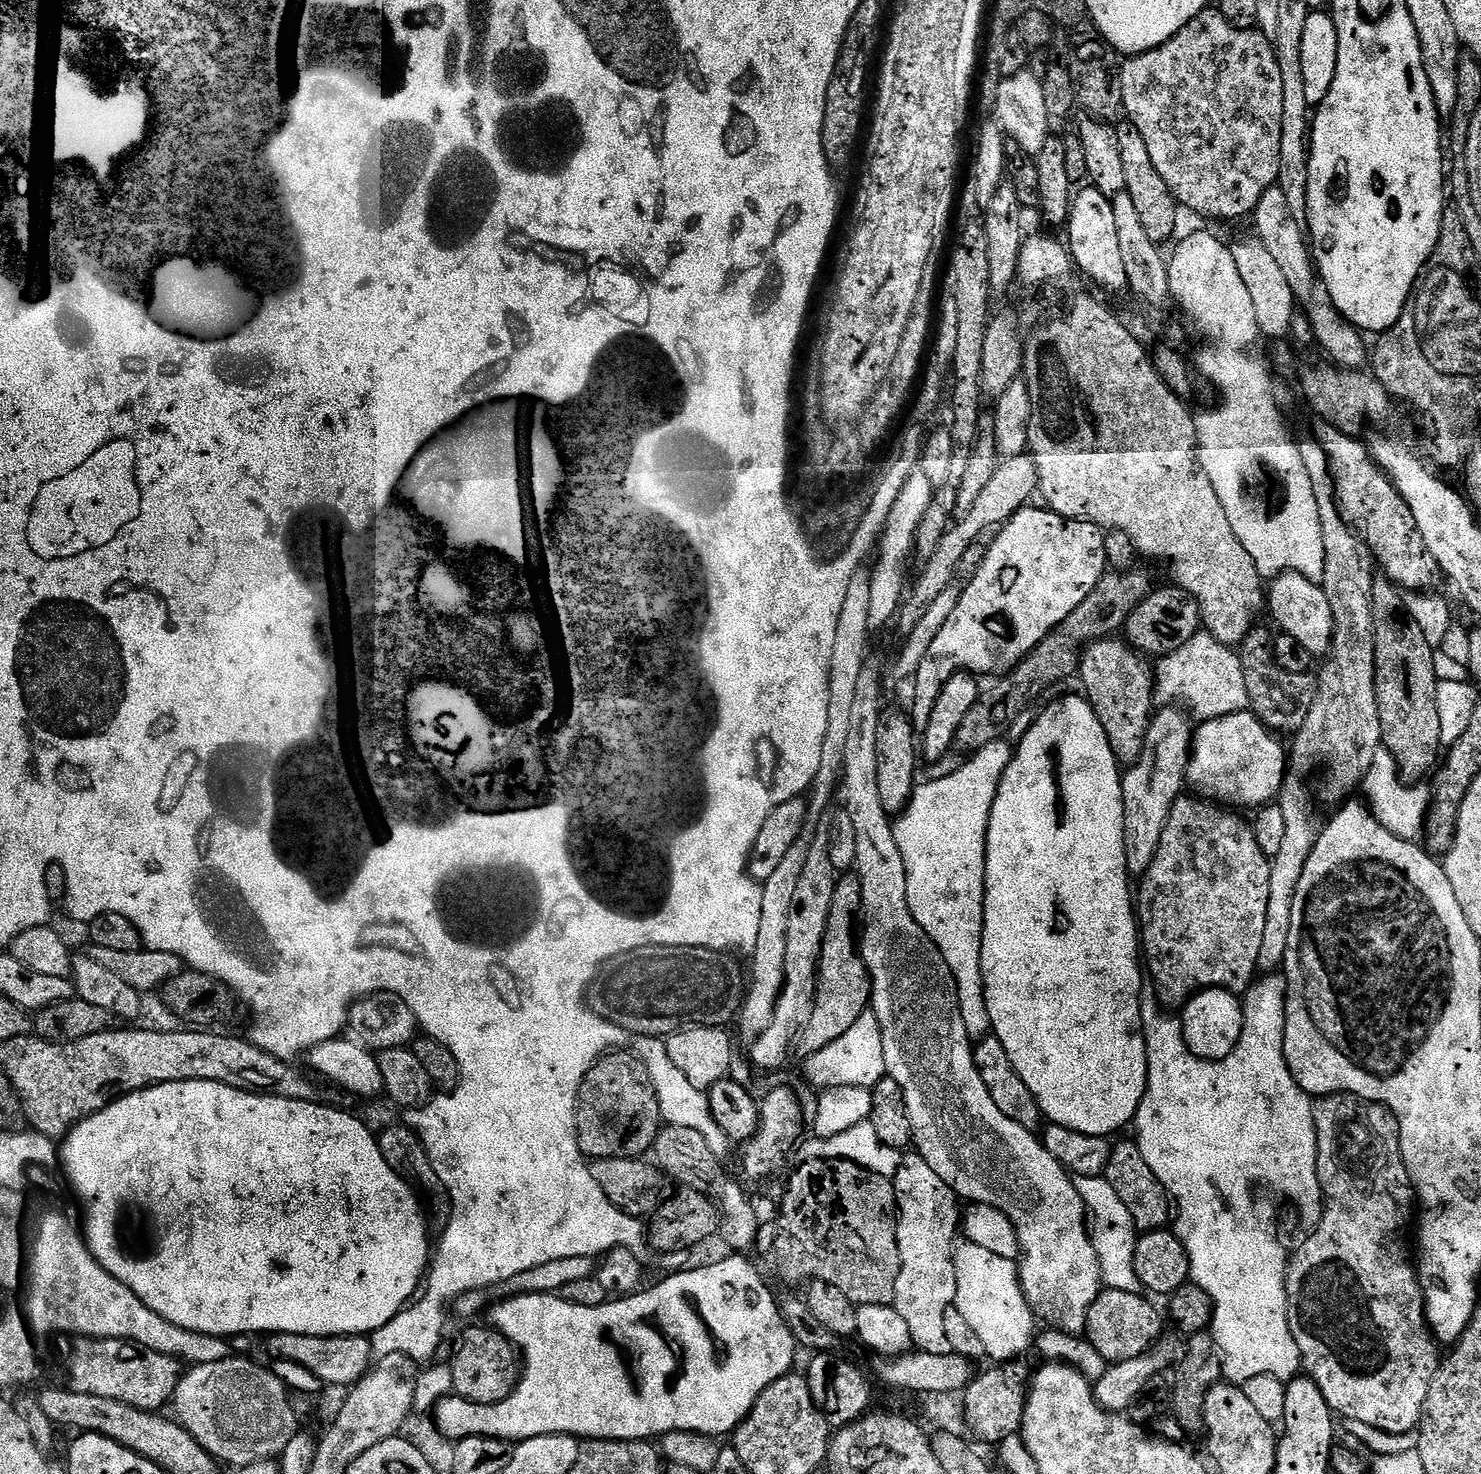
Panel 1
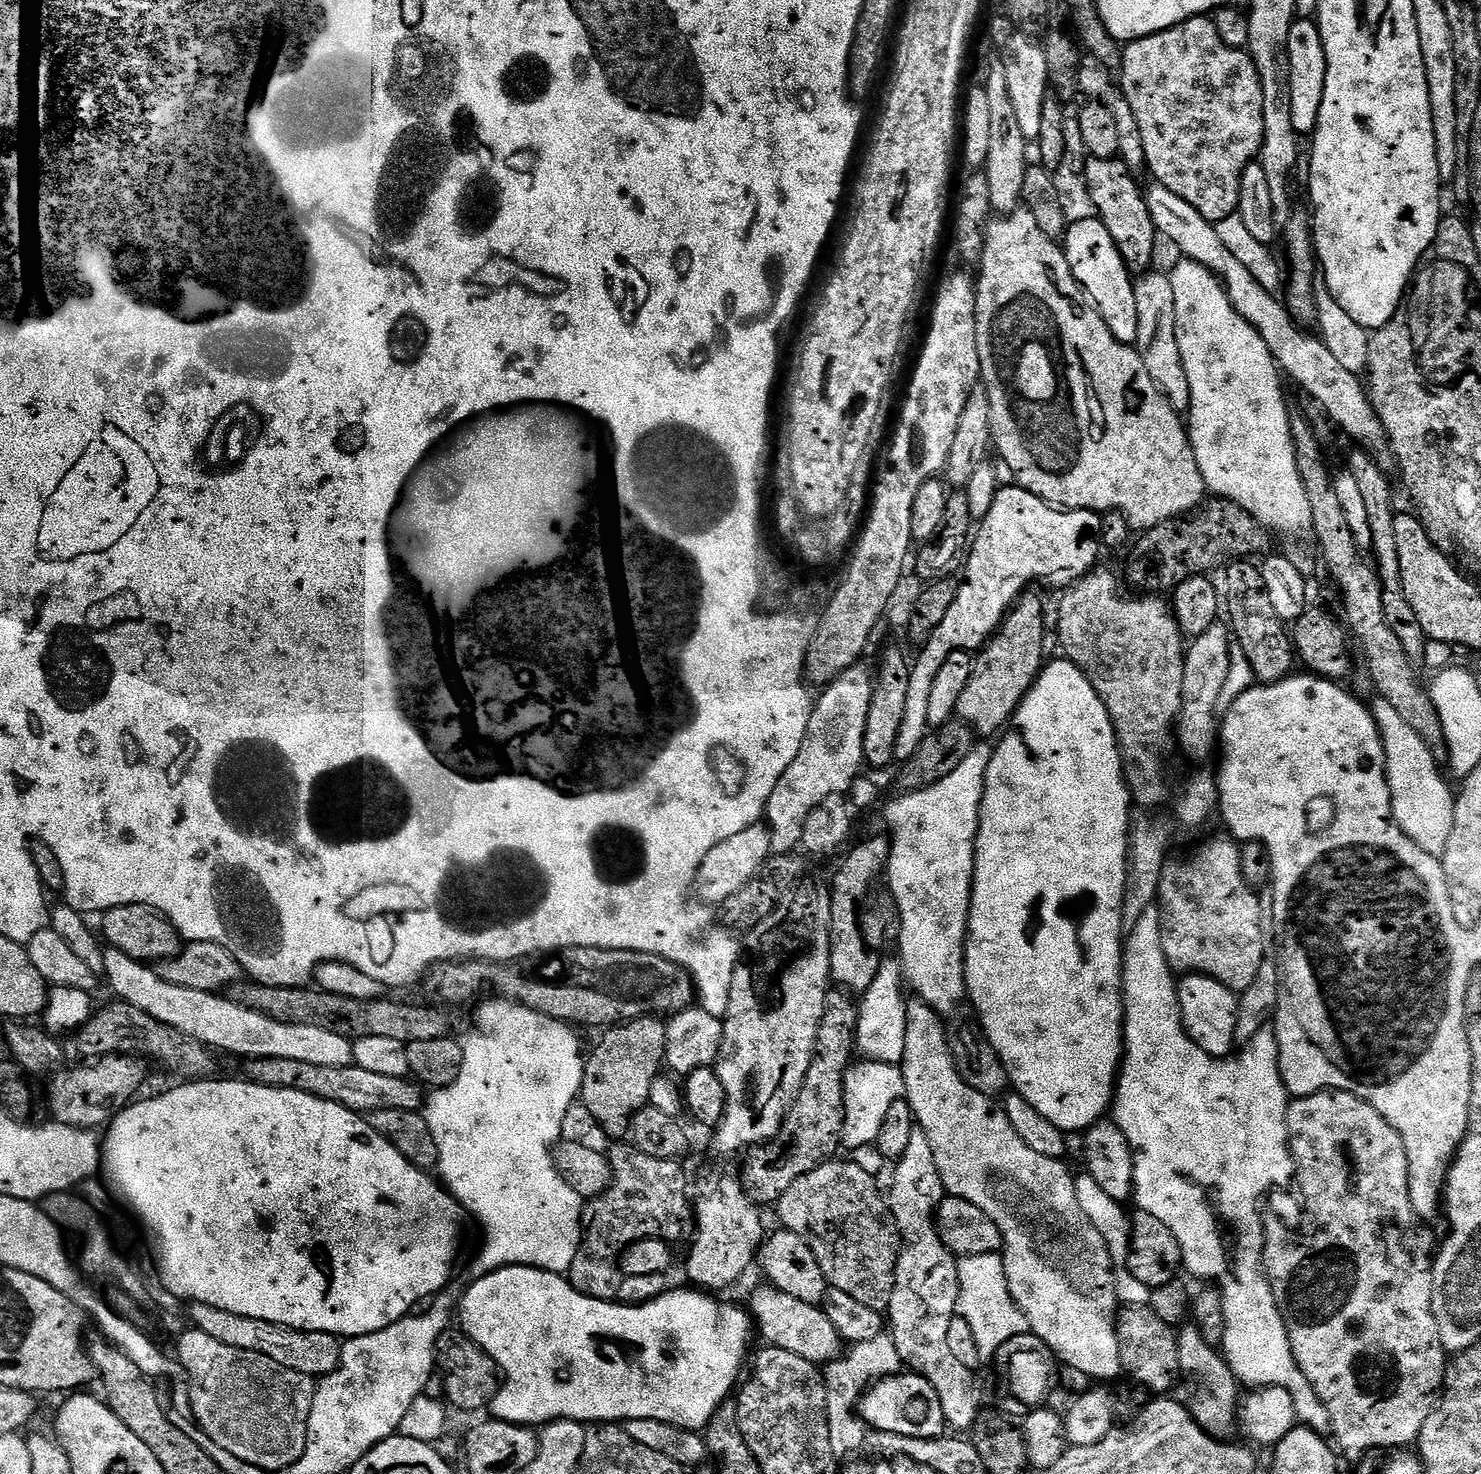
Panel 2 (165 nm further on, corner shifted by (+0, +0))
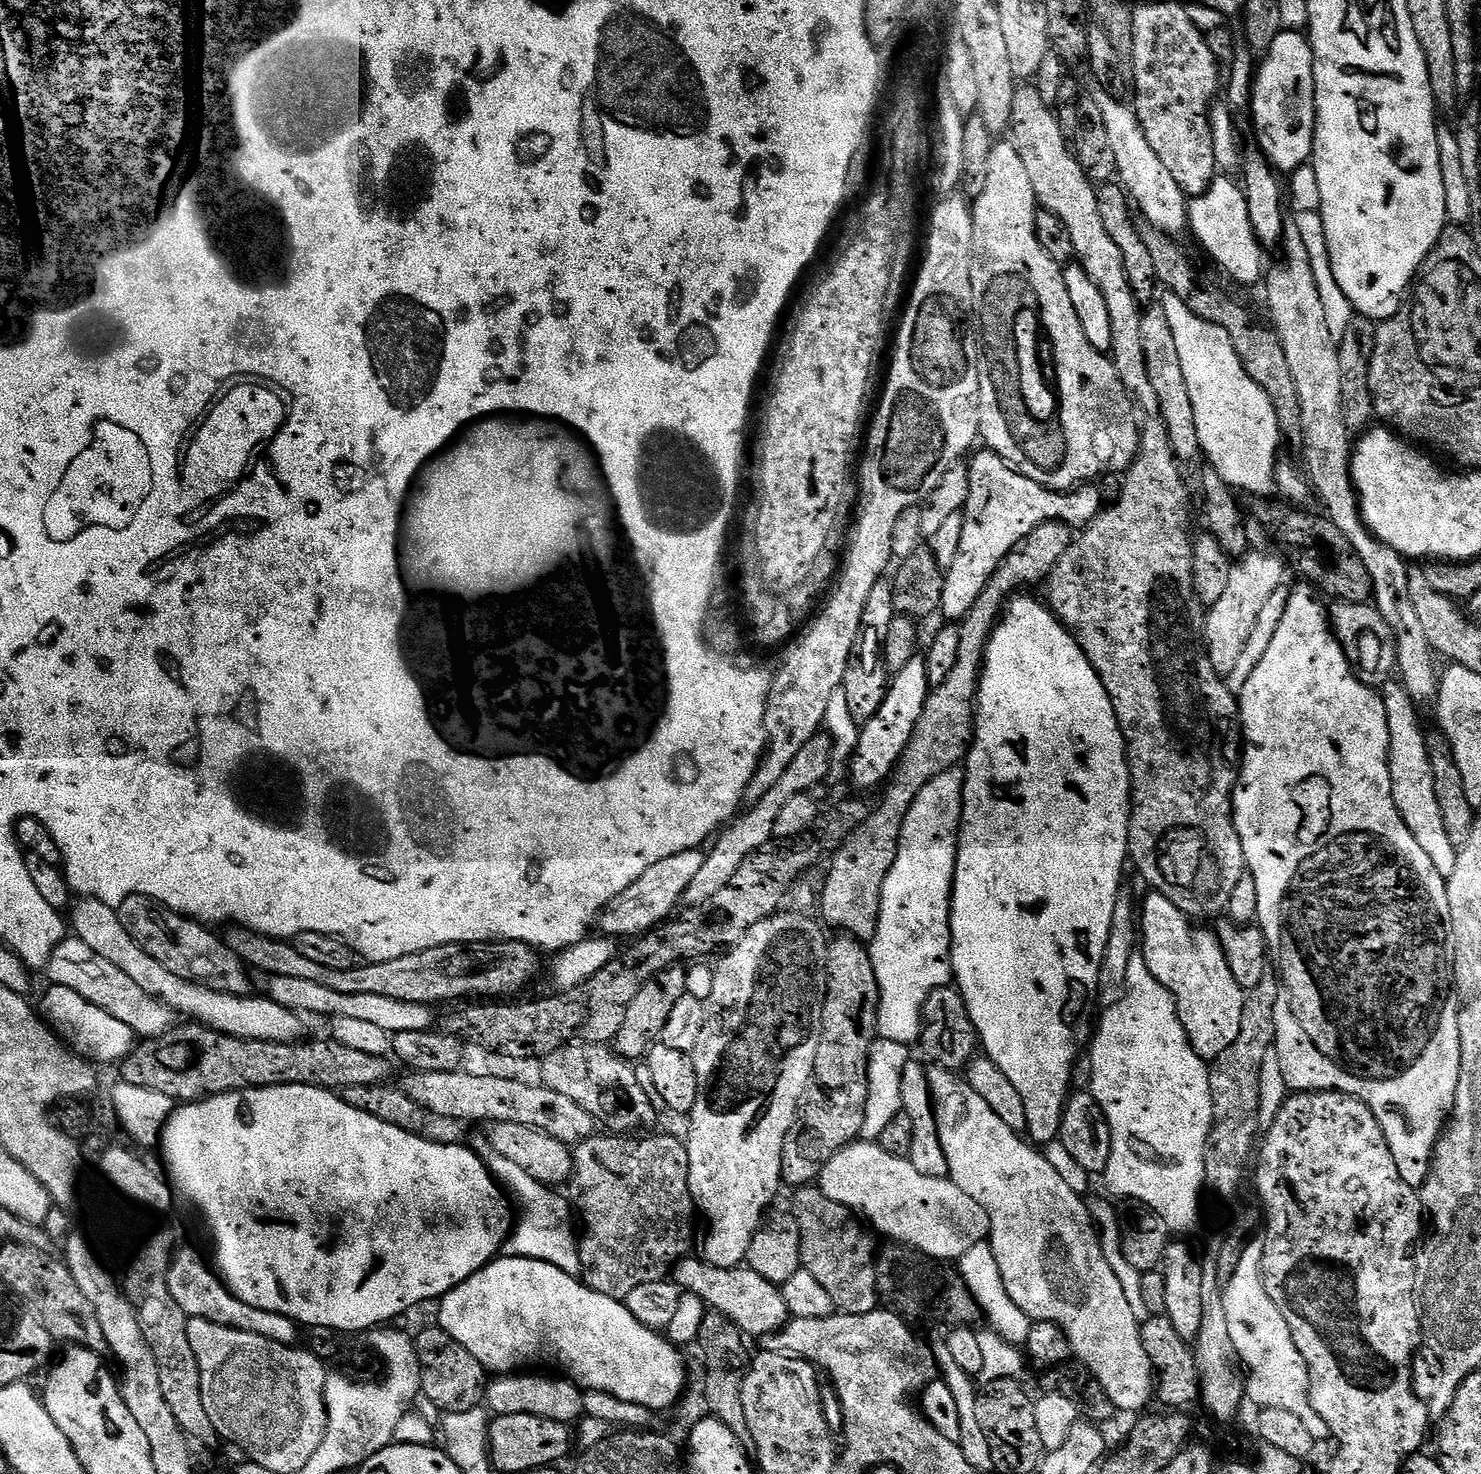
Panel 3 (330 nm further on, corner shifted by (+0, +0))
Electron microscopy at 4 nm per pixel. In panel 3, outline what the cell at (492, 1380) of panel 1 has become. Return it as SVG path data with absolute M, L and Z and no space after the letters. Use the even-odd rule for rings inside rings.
M438 1326L424 1328L420 1333L415 1333L416 1364L420 1367L420 1390L430 1398L430 1402L441 1413L474 1410L481 1407L486 1387L486 1370L466 1350L466 1346L458 1346L450 1334L446 1334Z

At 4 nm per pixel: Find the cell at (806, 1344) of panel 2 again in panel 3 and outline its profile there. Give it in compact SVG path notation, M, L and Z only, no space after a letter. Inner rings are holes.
M689 1254L677 1264L671 1265L670 1279L677 1288L684 1292L702 1298L702 1302L713 1313L725 1316L727 1320L744 1333L745 1337L763 1338L780 1331L788 1323L788 1307L781 1289L771 1284L762 1274L753 1268L741 1266L738 1268L716 1268L707 1264L702 1258L695 1260L695 1255Z

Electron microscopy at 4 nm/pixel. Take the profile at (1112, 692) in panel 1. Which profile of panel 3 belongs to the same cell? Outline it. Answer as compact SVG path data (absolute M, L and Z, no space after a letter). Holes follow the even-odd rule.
M1020 86L1014 92L1014 114L1012 115L1012 126L1010 129L1011 143L1016 145L1018 154L1022 158L1026 170L1030 174L1030 186L1036 195L1036 203L1041 209L1059 218L1061 225L1070 234L1070 242L1073 243L1075 259L1080 267L1090 274L1094 286L1102 290L1102 298L1106 298L1106 310L1110 310L1110 332L1112 334L1112 350L1110 359L1112 365L1118 370L1118 378L1124 383L1124 390L1132 397L1135 407L1144 416L1140 429L1140 449L1136 452L1136 458L1127 472L1123 473L1123 484L1121 486L1121 497L1113 504L1107 505L1096 517L1088 523L1073 539L1070 550L1062 554L1062 558L1054 566L1052 573L1048 575L1046 589L1048 588L1047 607L1052 609L1056 619L1068 629L1070 635L1078 642L1078 646L1086 654L1090 666L1098 674L1102 686L1106 686L1106 694L1114 706L1114 714L1118 718L1120 732L1124 735L1124 750L1128 754L1128 776L1132 779L1132 795L1130 797L1130 815L1128 817L1128 854L1130 864L1140 871L1140 876L1149 884L1149 889L1161 892L1178 910L1182 910L1185 916L1196 922L1208 922L1211 916L1223 917L1228 911L1230 894L1238 882L1246 874L1244 855L1242 854L1242 838L1238 838L1238 830L1234 826L1232 817L1232 794L1236 791L1236 781L1240 775L1240 761L1242 759L1242 729L1240 726L1240 706L1237 693L1228 689L1225 677L1219 676L1208 657L1207 648L1200 646L1198 642L1203 641L1204 629L1202 627L1202 605L1192 594L1192 546L1194 543L1193 533L1188 533L1188 488L1184 485L1184 476L1181 465L1176 456L1172 453L1168 431L1164 425L1164 419L1160 416L1158 406L1158 394L1154 394L1154 386L1150 382L1150 374L1146 374L1146 354L1142 351L1142 305L1134 298L1134 290L1130 290L1130 278L1126 278L1126 266L1122 262L1122 250L1118 250L1114 238L1106 234L1106 225L1102 223L1102 214L1098 214L1098 188L1092 181L1086 178L1082 166L1078 166L1075 156L1072 155L1070 140L1063 136L1060 129L1060 122L1057 113L1046 103L1042 102L1042 96L1038 94L1035 86ZM1196 656L1200 659L1200 684L1192 684L1196 676L1192 673L1192 667L1196 664Z

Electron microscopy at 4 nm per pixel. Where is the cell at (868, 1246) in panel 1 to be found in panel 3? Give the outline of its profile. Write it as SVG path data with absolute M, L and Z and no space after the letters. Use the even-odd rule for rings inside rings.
M804 1186L797 1192L800 1193L796 1196L794 1227L800 1234L800 1263L803 1271L814 1276L822 1290L826 1290L832 1299L833 1309L843 1315L857 1316L877 1311L878 1248L872 1245L868 1237L869 1229L846 1206L826 1198L819 1187Z

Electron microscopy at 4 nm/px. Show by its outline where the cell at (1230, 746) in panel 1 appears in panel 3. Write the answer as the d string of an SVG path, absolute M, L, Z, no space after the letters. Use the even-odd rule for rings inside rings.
M1307 582L1297 585L1291 589L1286 612L1262 662L1255 667L1250 678L1246 678L1246 686L1238 693L1242 759L1236 791L1232 794L1232 817L1238 838L1242 838L1244 862L1254 878L1254 886L1258 886L1258 927L1268 946L1271 967L1280 981L1278 1006L1274 1006L1274 1051L1282 1066L1282 1078L1293 1093L1341 1092L1357 1096L1374 1114L1378 1126L1382 1126L1382 1134L1390 1146L1390 1154L1394 1154L1394 1166L1398 1166L1402 1182L1419 1190L1428 1177L1440 1133L1451 1117L1462 1062L1462 1042L1456 1017L1458 1005L1452 983L1454 937L1448 885L1446 878L1438 874L1434 862L1430 862L1426 850L1422 850L1414 834L1410 834L1402 814L1398 814L1390 782L1390 730L1383 695L1377 689L1367 688L1352 672L1350 662L1332 632L1329 609L1326 604L1324 608L1325 601L1316 589Z

